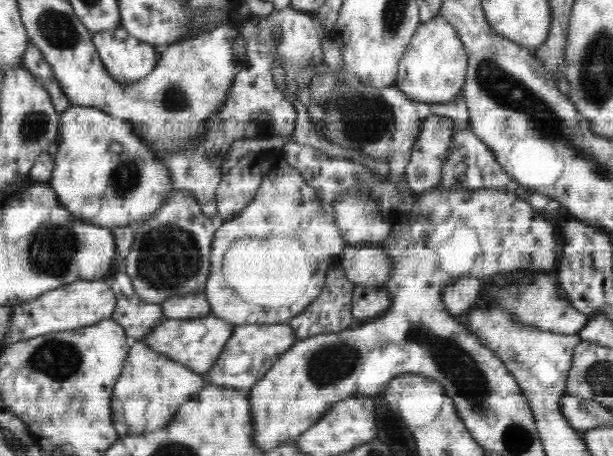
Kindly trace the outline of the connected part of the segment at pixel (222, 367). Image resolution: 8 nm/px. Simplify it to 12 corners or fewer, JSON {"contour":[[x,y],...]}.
{"contour":[[287,323],[239,325],[207,384],[251,389],[297,341]]}

